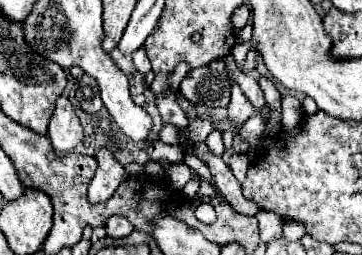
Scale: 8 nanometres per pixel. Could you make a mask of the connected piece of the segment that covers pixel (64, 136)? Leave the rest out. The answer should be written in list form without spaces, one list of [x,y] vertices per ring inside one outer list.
[[[65,96],[57,98],[57,106],[55,106],[55,112],[51,116],[47,136],[49,136],[57,154],[67,154],[77,144],[83,142],[83,136],[85,136],[83,126],[75,114],[73,104]]]

